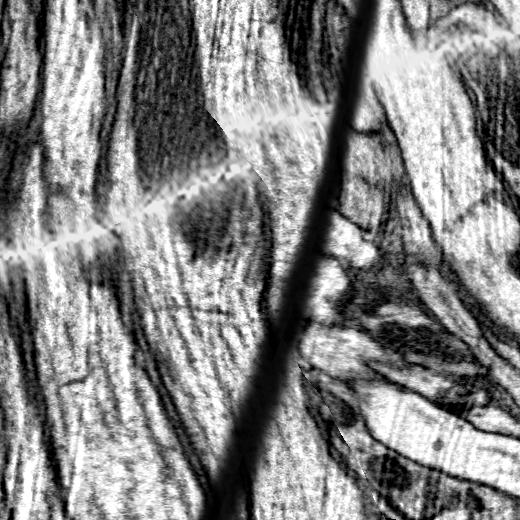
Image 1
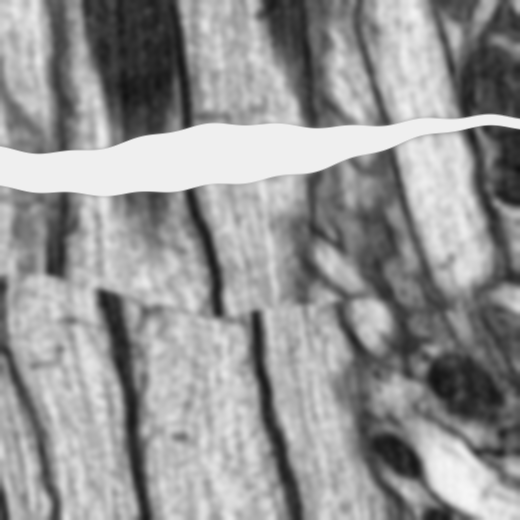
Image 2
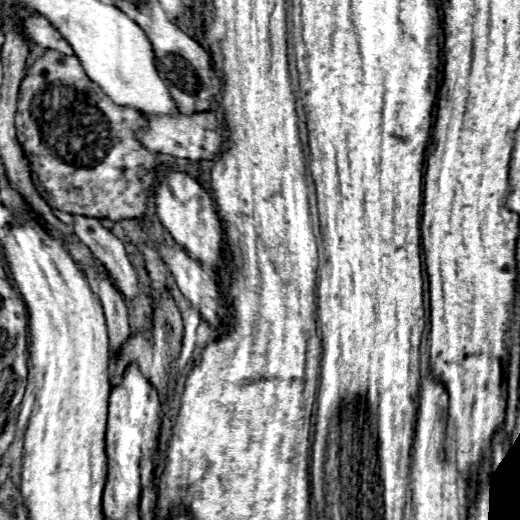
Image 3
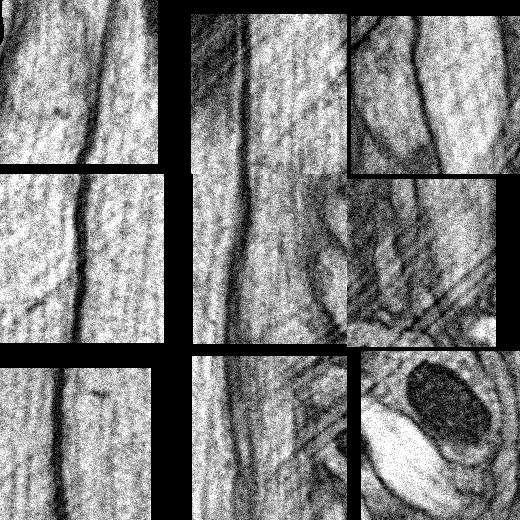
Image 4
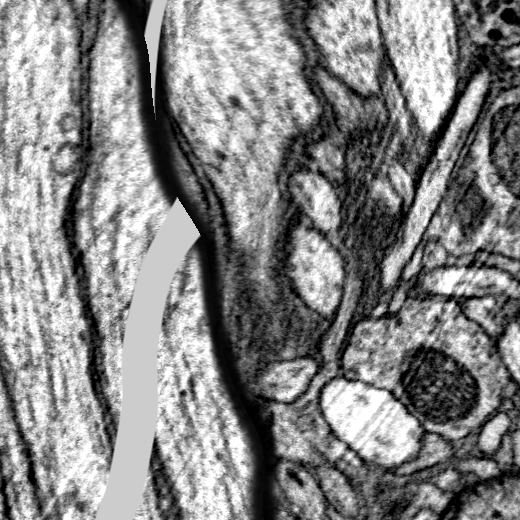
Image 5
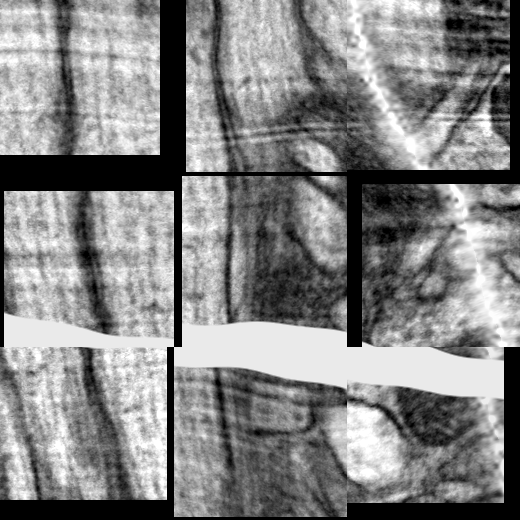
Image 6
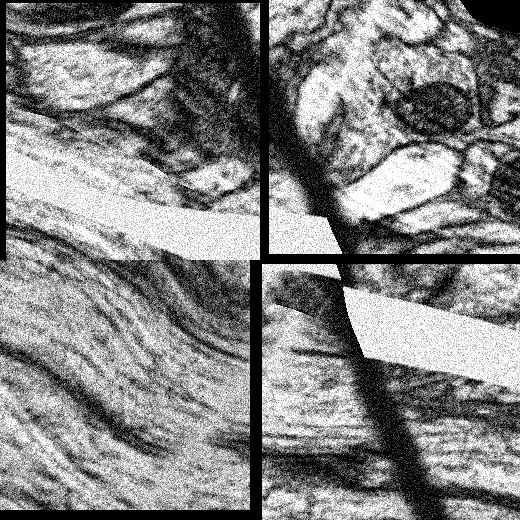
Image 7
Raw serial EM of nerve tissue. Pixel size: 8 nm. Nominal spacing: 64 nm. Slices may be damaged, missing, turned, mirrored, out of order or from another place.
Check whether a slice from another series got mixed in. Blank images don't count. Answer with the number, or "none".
none

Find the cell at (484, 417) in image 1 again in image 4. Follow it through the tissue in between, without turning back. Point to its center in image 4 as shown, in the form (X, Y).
(467, 480)

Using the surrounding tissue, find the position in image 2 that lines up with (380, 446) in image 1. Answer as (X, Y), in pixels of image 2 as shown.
(436, 501)

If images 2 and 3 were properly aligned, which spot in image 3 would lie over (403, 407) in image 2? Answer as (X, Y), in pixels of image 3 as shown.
(155, 113)

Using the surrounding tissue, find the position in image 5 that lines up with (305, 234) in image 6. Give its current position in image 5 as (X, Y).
(293, 272)

